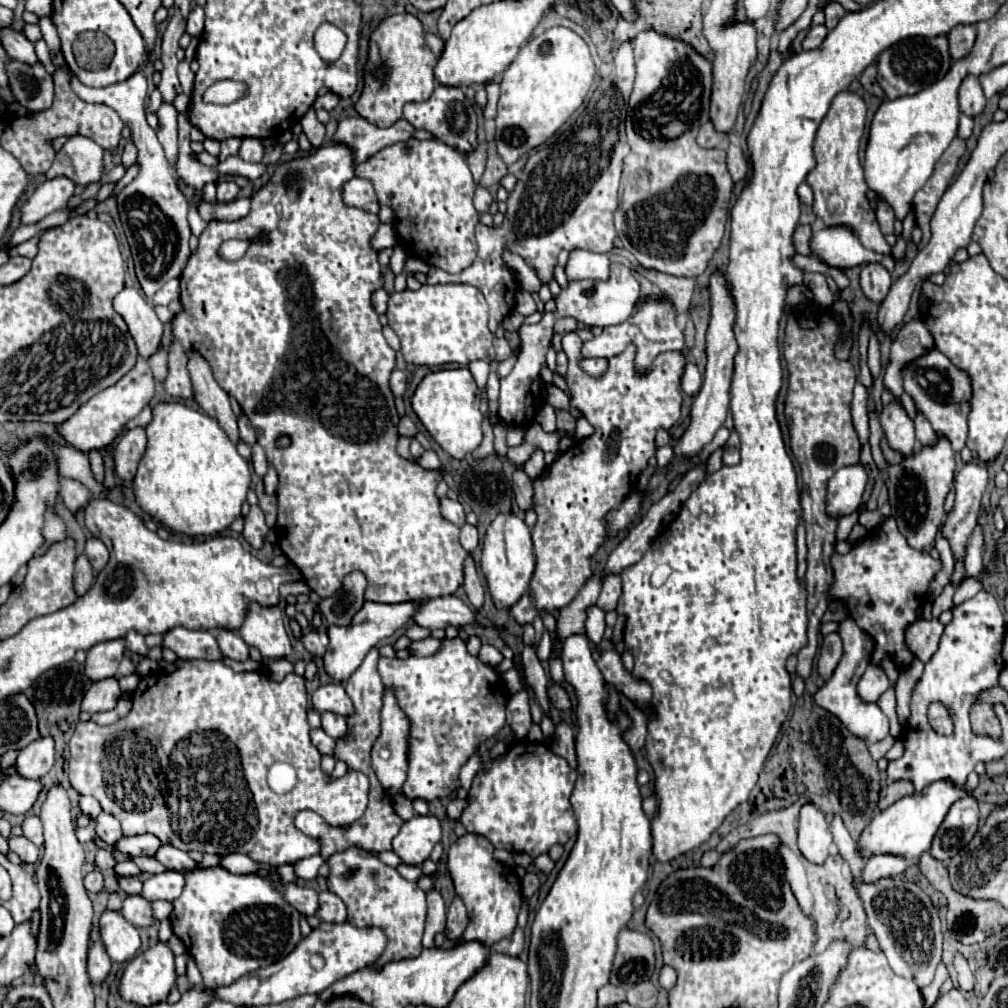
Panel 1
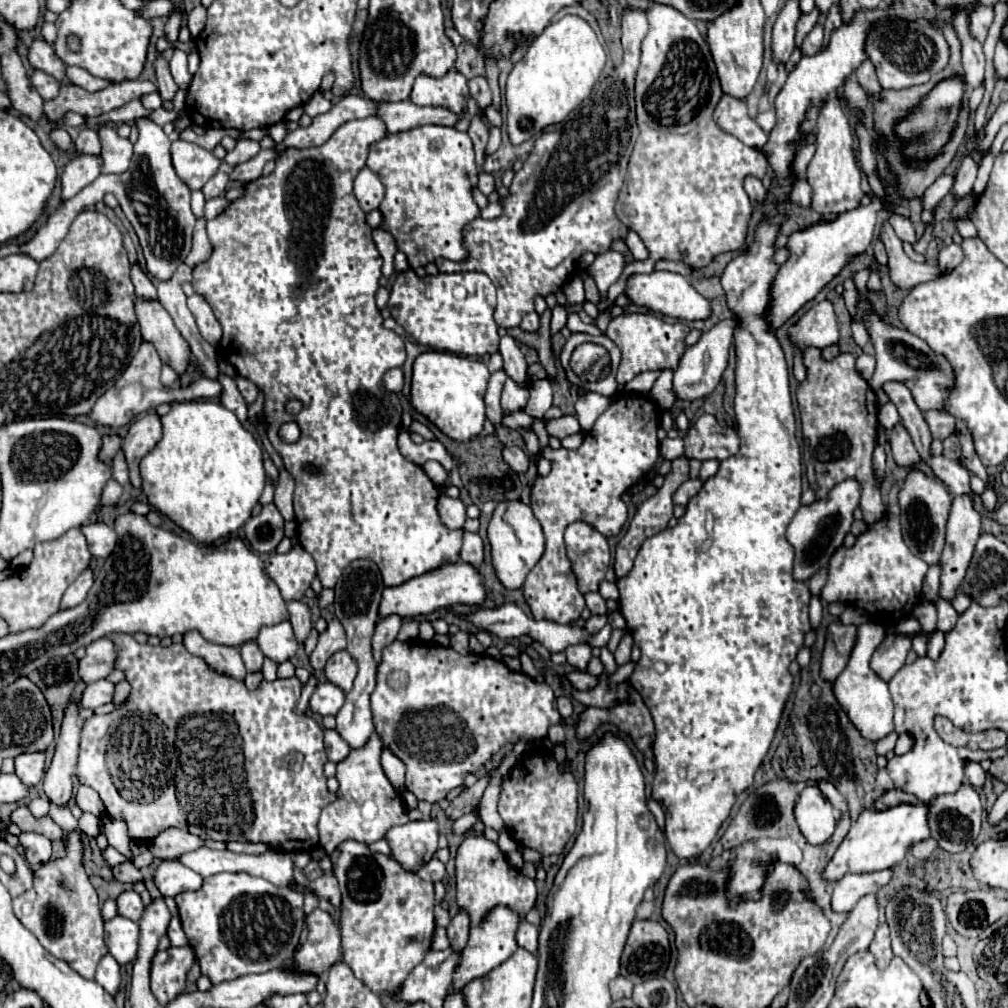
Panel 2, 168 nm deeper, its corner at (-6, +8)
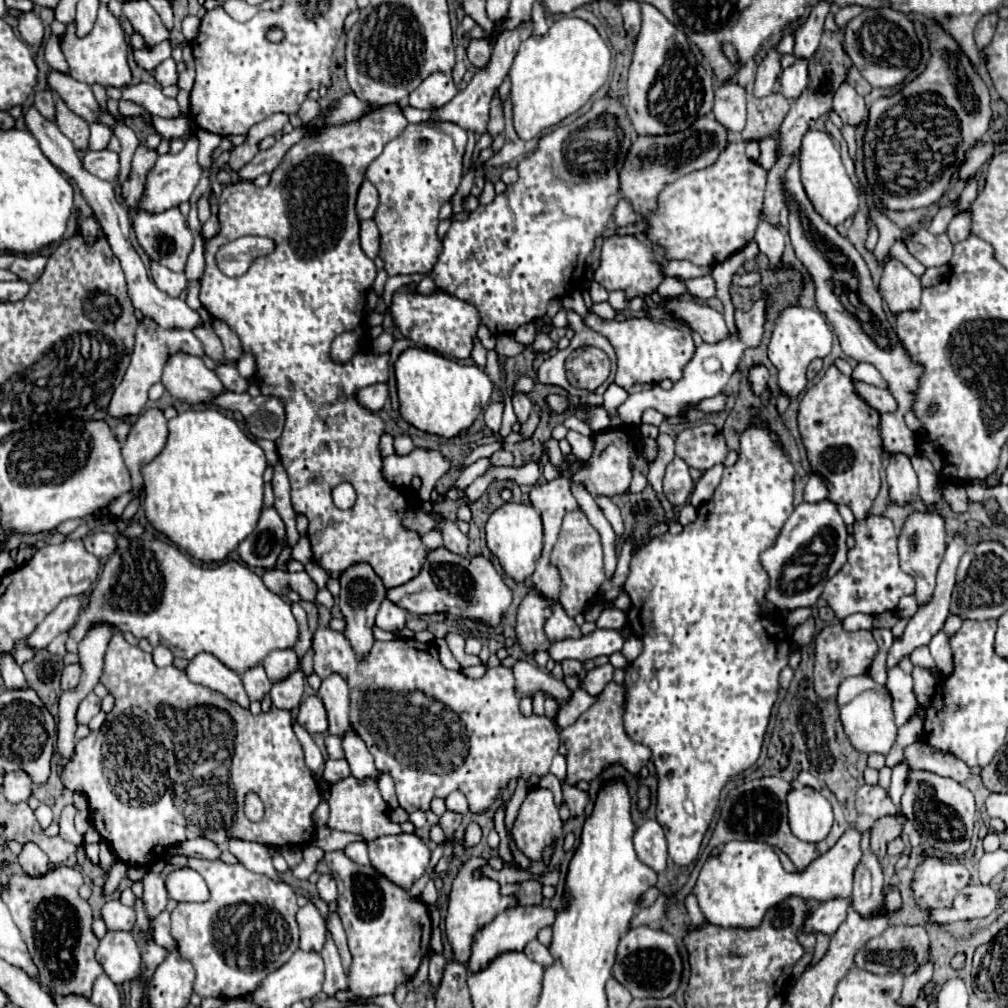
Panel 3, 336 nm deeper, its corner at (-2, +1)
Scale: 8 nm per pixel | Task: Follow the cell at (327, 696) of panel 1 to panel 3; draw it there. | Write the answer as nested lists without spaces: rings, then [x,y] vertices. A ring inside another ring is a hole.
[[[309,696],[301,702],[297,722],[301,728],[305,728],[309,734],[325,734],[327,720],[325,720],[325,706],[317,696]]]

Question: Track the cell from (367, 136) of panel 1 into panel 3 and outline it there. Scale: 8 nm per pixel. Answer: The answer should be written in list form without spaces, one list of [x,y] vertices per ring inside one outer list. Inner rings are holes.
[[[523,22],[523,24],[519,24],[519,26],[513,28],[513,30],[503,30],[503,32],[497,36],[491,62],[489,62],[485,68],[477,70],[475,76],[471,78],[471,82],[467,84],[467,88],[465,88],[465,90],[459,90],[449,104],[445,104],[443,108],[437,108],[437,114],[435,114],[433,122],[441,122],[441,120],[445,120],[445,122],[455,122],[455,124],[459,124],[459,126],[465,128],[465,130],[471,130],[471,132],[477,132],[477,134],[485,134],[485,132],[487,132],[487,122],[489,122],[491,100],[493,100],[493,96],[497,94],[499,86],[501,86],[503,80],[505,80],[505,76],[507,76],[507,72],[509,72],[509,68],[511,68],[511,64],[513,64],[513,58],[515,58],[515,54],[517,54],[517,50],[519,50],[519,44],[521,44],[523,40],[527,40],[531,34],[533,34],[531,22]]]

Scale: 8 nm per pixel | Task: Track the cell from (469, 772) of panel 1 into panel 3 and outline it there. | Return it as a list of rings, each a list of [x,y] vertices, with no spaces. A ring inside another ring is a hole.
[[[451,792],[451,794],[445,798],[445,806],[447,806],[447,810],[457,812],[457,814],[465,814],[465,812],[469,810],[463,792]]]

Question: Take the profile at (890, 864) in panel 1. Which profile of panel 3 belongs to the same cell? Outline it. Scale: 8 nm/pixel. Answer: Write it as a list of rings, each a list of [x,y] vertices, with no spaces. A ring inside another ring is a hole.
[[[829,900],[825,904],[819,904],[819,908],[805,920],[803,930],[805,932],[821,932],[827,936],[833,936],[839,928],[841,920],[845,920],[845,912],[851,900]]]

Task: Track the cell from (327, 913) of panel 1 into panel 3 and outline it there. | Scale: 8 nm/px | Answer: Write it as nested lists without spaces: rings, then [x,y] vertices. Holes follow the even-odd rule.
[[[329,874],[319,876],[319,880],[317,880],[317,892],[319,892],[319,896],[327,904],[333,904],[337,900],[337,884],[335,884],[333,876],[329,876]]]

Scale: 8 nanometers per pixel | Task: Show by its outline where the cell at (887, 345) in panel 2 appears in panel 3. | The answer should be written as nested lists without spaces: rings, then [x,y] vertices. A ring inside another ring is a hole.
[[[797,158],[785,170],[783,194],[785,194],[785,204],[789,208],[789,238],[795,248],[795,256],[801,260],[803,268],[807,270],[807,274],[815,284],[817,308],[825,314],[827,322],[833,326],[833,332],[837,334],[843,352],[857,362],[873,364],[881,372],[881,376],[889,382],[889,390],[899,404],[897,414],[909,412],[921,378],[921,366],[913,364],[909,356],[905,356],[905,350],[901,348],[895,330],[889,326],[885,318],[881,306],[883,304],[881,294],[871,280],[869,268],[861,258],[861,254],[845,236],[837,232],[837,228],[827,224],[809,202],[801,186]]]

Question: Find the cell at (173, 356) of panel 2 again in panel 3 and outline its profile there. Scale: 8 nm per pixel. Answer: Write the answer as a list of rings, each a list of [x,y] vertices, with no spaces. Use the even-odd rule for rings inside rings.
[[[183,352],[169,358],[161,382],[175,400],[191,406],[209,404],[225,392],[217,374],[211,372],[201,358],[185,356]]]

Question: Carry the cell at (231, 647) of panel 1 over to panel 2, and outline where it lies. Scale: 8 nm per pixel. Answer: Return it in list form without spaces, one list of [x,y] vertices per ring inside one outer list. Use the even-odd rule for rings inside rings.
[[[245,641],[243,645],[239,645],[239,651],[243,655],[243,661],[245,661],[247,671],[261,671],[263,653],[259,651],[259,647],[257,647],[255,641]]]

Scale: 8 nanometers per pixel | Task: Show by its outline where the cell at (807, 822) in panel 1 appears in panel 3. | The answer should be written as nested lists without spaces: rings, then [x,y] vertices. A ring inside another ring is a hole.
[[[809,786],[793,788],[787,794],[789,826],[793,834],[805,842],[821,842],[833,824],[833,810],[829,800]]]

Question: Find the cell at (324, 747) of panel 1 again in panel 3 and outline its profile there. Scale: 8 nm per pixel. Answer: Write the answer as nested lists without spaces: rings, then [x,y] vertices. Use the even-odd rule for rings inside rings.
[[[329,758],[329,760],[325,762],[325,774],[323,774],[323,778],[325,778],[329,784],[335,784],[335,782],[347,778],[347,776],[351,776],[351,770],[349,770],[347,760],[331,760],[331,758]]]

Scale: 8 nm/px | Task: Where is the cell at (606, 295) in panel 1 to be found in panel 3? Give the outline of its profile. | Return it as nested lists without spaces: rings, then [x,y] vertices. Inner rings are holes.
[[[675,298],[675,300],[667,300],[665,308],[671,308],[677,314],[677,318],[681,318],[689,324],[691,330],[699,332],[703,342],[707,342],[707,344],[721,342],[729,336],[729,330],[725,326],[723,316],[709,306],[697,304],[695,300]]]

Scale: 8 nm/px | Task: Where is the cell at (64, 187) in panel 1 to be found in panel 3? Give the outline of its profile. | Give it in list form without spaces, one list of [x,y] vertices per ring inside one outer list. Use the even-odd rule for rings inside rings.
[[[87,150],[83,158],[83,166],[97,178],[105,182],[115,182],[119,174],[119,154],[111,150],[99,150],[99,152]]]

